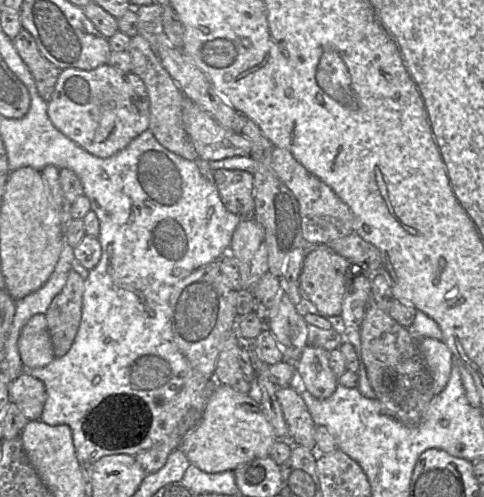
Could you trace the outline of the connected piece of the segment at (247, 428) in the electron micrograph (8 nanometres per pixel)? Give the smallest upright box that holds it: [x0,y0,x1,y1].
[180,385,277,473]

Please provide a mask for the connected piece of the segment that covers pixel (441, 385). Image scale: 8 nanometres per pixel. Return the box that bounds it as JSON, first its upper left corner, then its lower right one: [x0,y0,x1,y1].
[418,338,454,395]

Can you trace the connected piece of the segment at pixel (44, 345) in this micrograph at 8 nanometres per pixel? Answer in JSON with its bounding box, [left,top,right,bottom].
[18,314,55,368]

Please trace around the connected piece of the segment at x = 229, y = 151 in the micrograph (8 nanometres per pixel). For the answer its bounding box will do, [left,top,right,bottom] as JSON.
[182,98,252,162]

